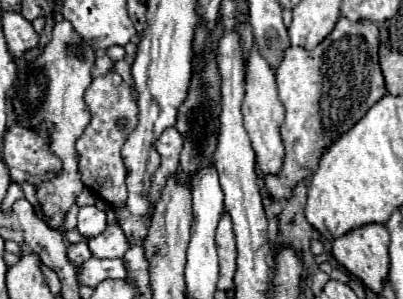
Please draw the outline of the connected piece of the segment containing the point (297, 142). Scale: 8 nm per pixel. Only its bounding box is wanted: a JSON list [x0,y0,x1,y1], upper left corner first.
[264,17,386,201]

